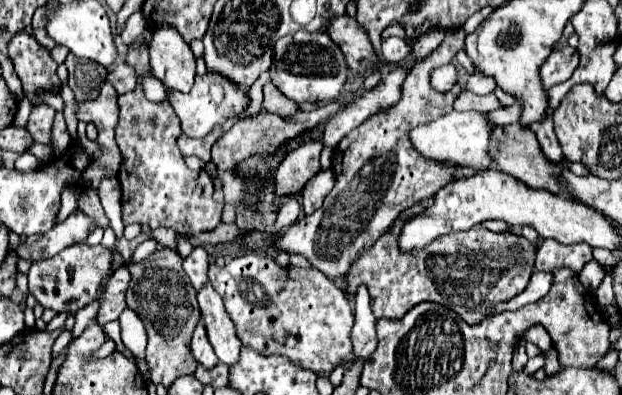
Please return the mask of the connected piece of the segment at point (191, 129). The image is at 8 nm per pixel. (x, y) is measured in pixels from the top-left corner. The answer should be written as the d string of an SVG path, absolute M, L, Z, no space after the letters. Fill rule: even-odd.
M207 72L205 76L197 76L195 78L195 86L191 90L191 94L171 94L169 98L169 104L173 106L173 110L177 112L179 120L181 120L181 128L187 136L203 136L203 134L209 134L213 130L215 124L223 124L225 120L229 118L235 118L235 116L241 116L247 106L249 106L249 100L247 100L247 94L237 90L235 86L231 86L231 82L227 82L227 78L219 78L219 74L211 74ZM213 86L223 86L225 88L225 100L213 100L211 96L211 88Z

